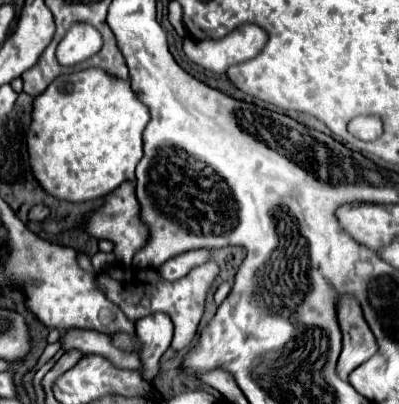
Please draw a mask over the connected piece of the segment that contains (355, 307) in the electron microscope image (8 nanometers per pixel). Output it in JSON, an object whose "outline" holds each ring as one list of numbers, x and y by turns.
{"outline":[[341,297,337,305,337,319,343,331,343,351,339,357,337,373,347,381,349,373,377,353,377,341,363,319,359,303,353,297]]}

